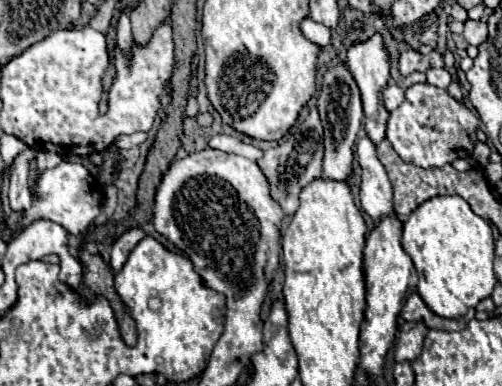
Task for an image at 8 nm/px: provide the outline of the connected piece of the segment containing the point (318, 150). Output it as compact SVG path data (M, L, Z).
M314 100L308 104L306 114L288 130L286 138L278 144L278 148L270 148L264 152L264 158L258 160L260 168L264 170L272 196L280 202L284 214L294 214L298 210L298 194L302 192L304 186L308 186L314 178L320 176L322 172L322 124L318 118L318 110Z

